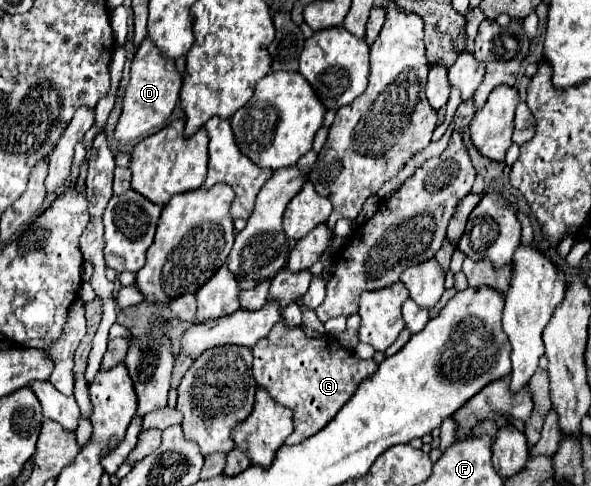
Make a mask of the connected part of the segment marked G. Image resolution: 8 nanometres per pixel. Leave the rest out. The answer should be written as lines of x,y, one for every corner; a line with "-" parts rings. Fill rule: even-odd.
284,316
274,324
270,334
252,348
252,354
254,354
252,370
254,370
256,384
262,390
266,390
278,404
292,410
292,414
294,414
294,432
286,438
286,444
300,444
302,440
320,432
340,412
340,408
350,400
350,396
356,392
358,384
364,378
372,376
378,368
378,364
374,360
362,360
352,350
342,348
334,336
322,336
322,338
304,336
302,326
288,326

